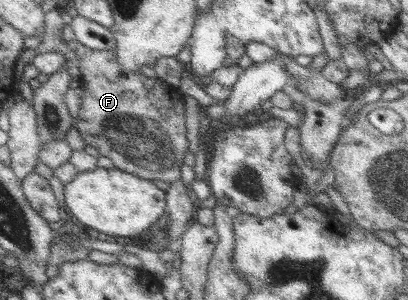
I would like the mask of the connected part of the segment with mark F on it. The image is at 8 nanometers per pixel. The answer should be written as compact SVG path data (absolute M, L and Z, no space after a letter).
M67 26L61 30L61 40L73 51L78 60L78 70L83 83L79 94L79 112L73 126L83 139L88 150L95 155L105 156L117 169L137 178L162 180L169 184L179 178L179 167L183 165L183 154L187 151L185 139L184 104L178 90L159 79L122 70L117 64L116 54L111 50L90 50L70 38Z

